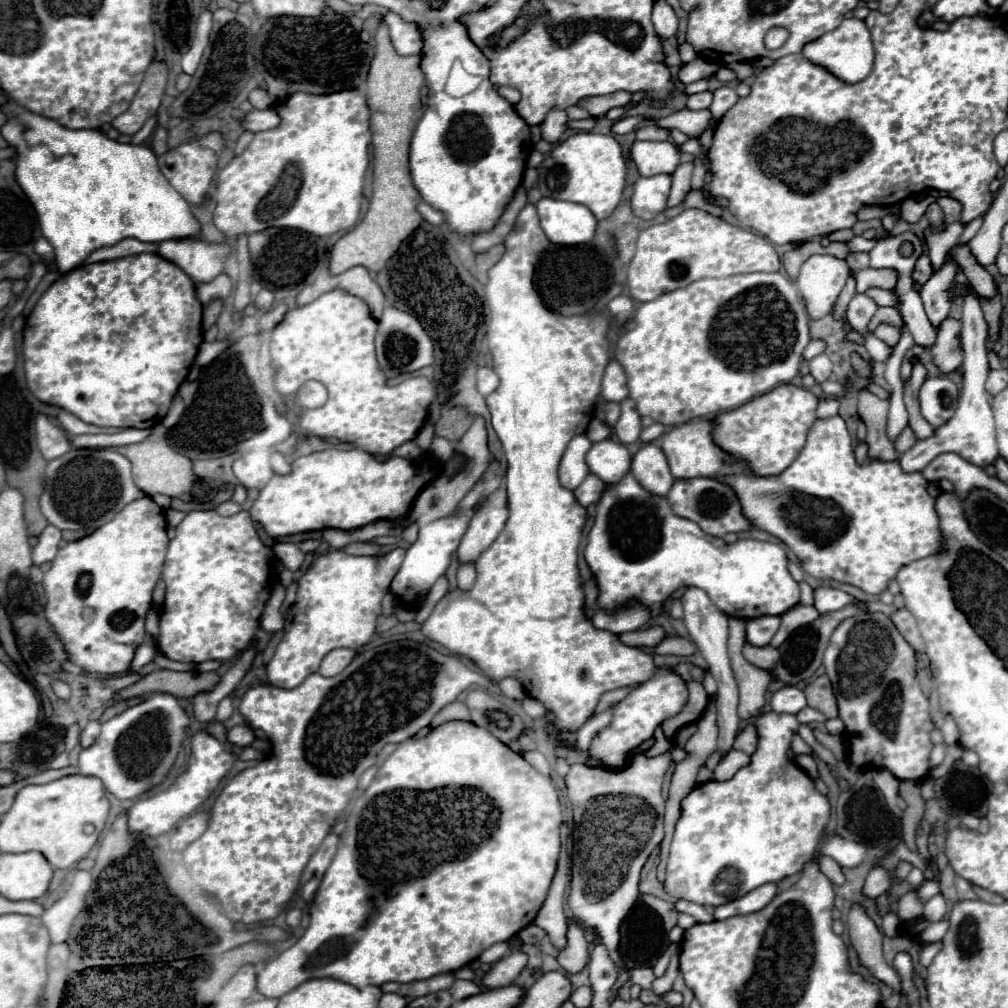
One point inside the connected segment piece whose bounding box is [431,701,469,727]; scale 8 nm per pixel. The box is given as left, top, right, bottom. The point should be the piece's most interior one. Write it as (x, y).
(457, 710)

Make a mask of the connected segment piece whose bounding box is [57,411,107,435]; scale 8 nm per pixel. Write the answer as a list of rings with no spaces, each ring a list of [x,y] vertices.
[[[59,411],[57,421],[59,421],[59,425],[61,425],[69,435],[101,433],[101,431],[107,431],[107,429],[101,429],[101,427],[95,427],[95,425],[89,425],[89,423],[81,421],[79,417],[75,417],[75,415],[73,415],[73,413],[69,413],[69,411]]]

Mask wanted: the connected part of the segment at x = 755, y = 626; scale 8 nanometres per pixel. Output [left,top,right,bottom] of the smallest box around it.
[747,617,779,647]

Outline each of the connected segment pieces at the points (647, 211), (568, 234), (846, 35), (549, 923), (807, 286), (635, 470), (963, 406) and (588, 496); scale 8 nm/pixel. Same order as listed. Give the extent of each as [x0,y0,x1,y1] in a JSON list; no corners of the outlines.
[[631,175,671,219],[537,199,597,245],[803,17,873,83],[535,859,569,949],[797,255,849,319],[631,443,673,495],[899,293,999,473],[573,475,605,507]]

